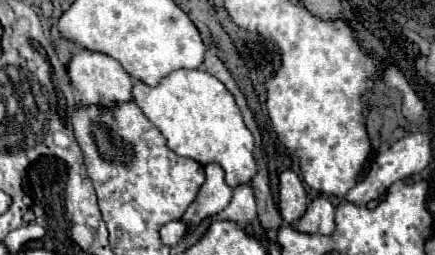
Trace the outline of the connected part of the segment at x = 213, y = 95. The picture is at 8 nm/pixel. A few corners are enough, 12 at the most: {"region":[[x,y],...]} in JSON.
{"region":[[174,70],[132,100],[172,152],[218,164],[232,188],[258,172],[234,96]]}

